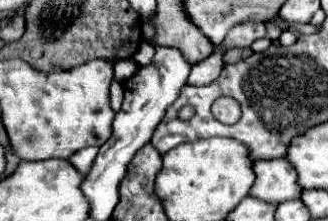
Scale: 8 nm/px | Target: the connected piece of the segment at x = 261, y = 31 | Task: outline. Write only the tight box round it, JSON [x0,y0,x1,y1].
[223,22,281,48]

